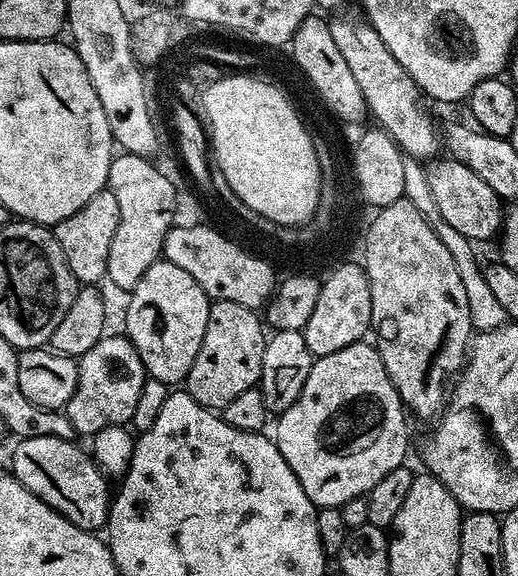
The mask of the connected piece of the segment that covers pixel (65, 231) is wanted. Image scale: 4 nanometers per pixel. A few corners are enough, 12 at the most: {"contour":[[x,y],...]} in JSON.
{"contour":[[107,188],[52,227],[79,284],[106,278],[120,204]]}

